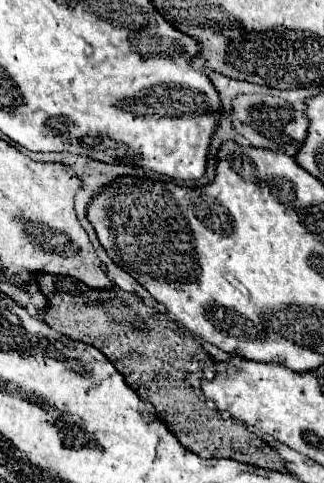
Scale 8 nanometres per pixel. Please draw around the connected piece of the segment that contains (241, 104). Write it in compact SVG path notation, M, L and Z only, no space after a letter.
M240 95L234 101L234 127L254 147L288 153L294 157L308 137L308 117L296 111L288 101L272 95Z

